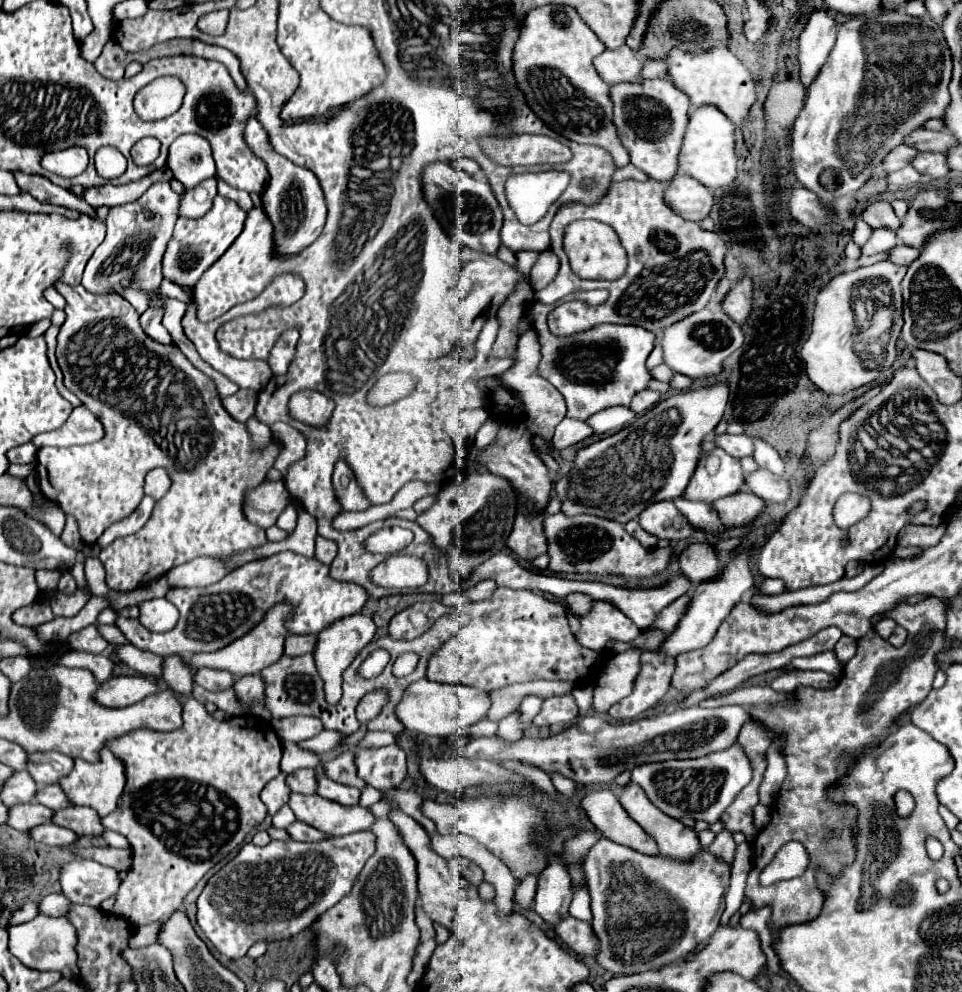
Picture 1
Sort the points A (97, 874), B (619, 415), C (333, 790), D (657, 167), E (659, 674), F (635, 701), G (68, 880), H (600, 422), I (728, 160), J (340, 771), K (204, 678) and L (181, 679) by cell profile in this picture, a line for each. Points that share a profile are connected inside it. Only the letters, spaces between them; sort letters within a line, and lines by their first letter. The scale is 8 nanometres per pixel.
A G
B H
C
D
E F
I
J
K
L

